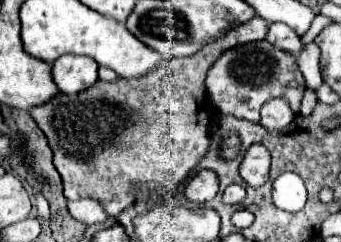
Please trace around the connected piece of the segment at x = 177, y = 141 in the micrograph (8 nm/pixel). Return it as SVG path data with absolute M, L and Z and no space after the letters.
M255 16L253 20L235 26L219 40L209 42L195 56L163 60L155 70L141 78L119 78L117 82L99 80L97 86L85 92L71 96L59 94L45 106L33 108L31 116L49 140L49 146L53 150L53 162L61 172L67 200L97 198L103 202L105 210L111 216L119 216L125 208L133 206L135 202L171 196L179 188L179 184L189 178L189 172L197 166L201 154L207 154L211 146L209 126L215 120L217 110L209 102L209 96L205 92L205 74L209 72L209 66L213 66L221 52L233 46L265 40L267 30L269 24L263 18Z

